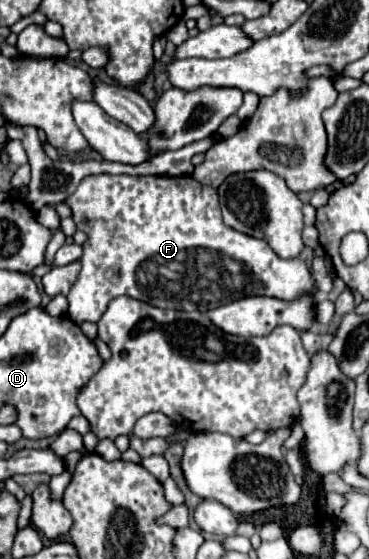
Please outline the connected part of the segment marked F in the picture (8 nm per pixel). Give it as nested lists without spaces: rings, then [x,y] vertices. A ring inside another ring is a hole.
[[[87,176],[65,202],[73,210],[77,230],[87,232],[89,236],[83,244],[83,268],[79,280],[67,294],[67,314],[75,324],[99,322],[107,304],[117,296],[131,296],[157,308],[209,312],[215,306],[243,296],[275,296],[281,300],[293,300],[303,292],[315,292],[315,282],[303,260],[279,260],[267,242],[227,228],[221,220],[217,190],[199,184],[195,178]]]

